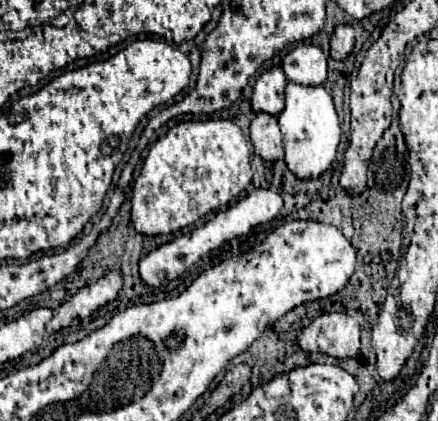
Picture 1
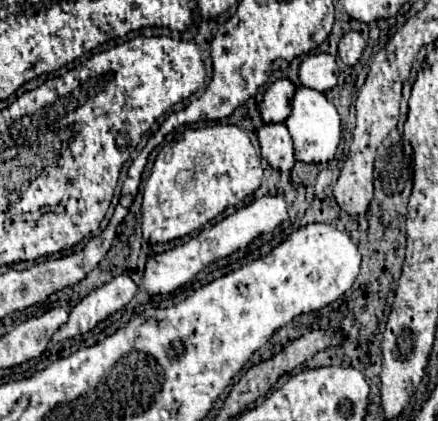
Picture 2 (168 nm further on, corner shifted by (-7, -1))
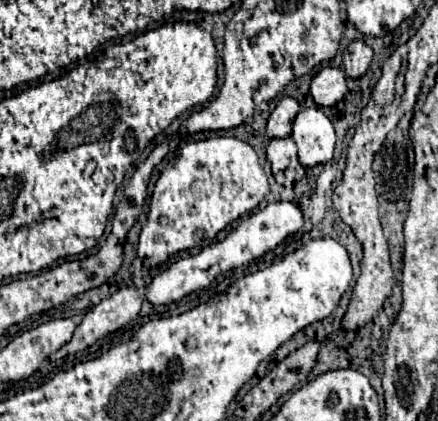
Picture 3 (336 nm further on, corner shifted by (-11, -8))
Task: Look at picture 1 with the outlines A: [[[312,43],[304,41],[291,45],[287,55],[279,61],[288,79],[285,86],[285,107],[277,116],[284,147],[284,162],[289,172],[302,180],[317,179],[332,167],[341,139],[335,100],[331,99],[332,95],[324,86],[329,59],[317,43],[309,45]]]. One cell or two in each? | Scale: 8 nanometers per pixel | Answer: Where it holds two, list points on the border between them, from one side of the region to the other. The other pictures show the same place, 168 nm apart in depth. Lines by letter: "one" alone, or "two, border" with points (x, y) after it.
A: two, border (288, 81), (292, 80), (310, 85), (323, 84)

